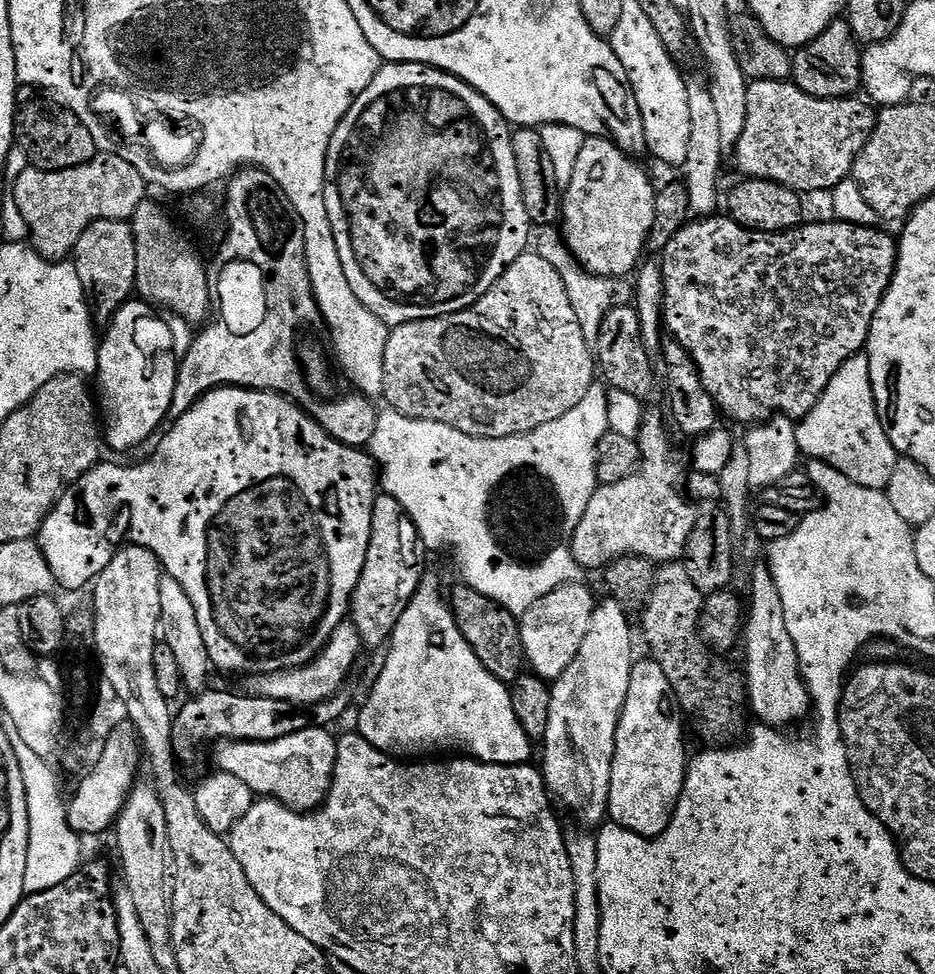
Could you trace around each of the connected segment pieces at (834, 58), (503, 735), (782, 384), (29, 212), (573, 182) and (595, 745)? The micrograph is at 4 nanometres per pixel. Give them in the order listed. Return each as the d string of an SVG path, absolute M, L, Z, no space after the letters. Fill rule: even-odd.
M838 18L833 24L826 26L826 30L818 34L818 38L814 38L803 48L795 49L792 56L791 83L797 84L802 91L814 98L843 100L855 97L861 91L863 79L862 45L844 18Z
M428 574L420 581L419 590L406 606L402 618L398 618L398 626L394 626L392 639L386 648L387 652L388 657L385 658L384 665L381 666L380 673L377 674L376 681L373 682L372 689L368 692L368 697L365 698L364 704L359 705L359 735L364 736L366 742L370 742L379 752L387 752L393 758L420 758L423 757L420 756L423 752L432 752L428 754L467 754L471 759L480 760L483 764L527 764L533 759L531 756L534 741L526 734L526 730L522 730L522 722L518 722L518 714L514 714L514 702L509 685L494 678L494 674L490 674L490 670L486 670L486 666L482 666L478 654L474 654L474 650L466 642L466 638L462 638L449 601L446 599L445 593L444 596L440 593L438 577Z
M713 214L707 218L696 218L684 224L674 238L664 248L662 267L664 269L664 310L663 323L670 331L671 339L677 340L698 366L698 374L702 378L702 386L710 390L717 409L724 412L732 420L743 426L751 426L763 422L773 414L788 416L794 422L804 419L810 410L822 398L826 386L830 386L830 378L852 356L859 356L865 351L868 342L868 330L876 317L878 306L890 286L896 273L896 250L898 240L888 232L879 232L879 227L831 222L832 224L801 223L798 228L788 232L752 232L734 222L727 214Z
M100 154L95 160L61 172L43 172L40 168L30 166L20 173L14 185L18 210L22 210L22 218L26 218L31 247L35 248L36 253L42 258L57 262L75 253L78 238L86 230L86 226L99 220L131 221L140 203L146 199L144 188L146 189L146 181L142 174L138 174L135 164L131 160L123 160L116 154Z
M588 138L585 139L582 146L582 154L578 154L578 163L574 166L574 178L570 178L570 186L563 189L562 192L562 235L563 241L567 244L572 256L577 260L578 264L590 275L608 276L608 277L627 277L629 274L637 271L638 265L641 263L642 257L645 255L648 247L648 235L654 226L654 202L656 201L657 185L652 185L650 177L644 173L644 168L638 161L632 160L629 153L623 148L619 148L607 138Z
M601 599L574 662L551 685L550 722L542 741L544 782L549 793L576 815L578 823L593 829L603 825L608 815L618 722L630 690L634 655L632 624L628 620L629 613L617 600Z

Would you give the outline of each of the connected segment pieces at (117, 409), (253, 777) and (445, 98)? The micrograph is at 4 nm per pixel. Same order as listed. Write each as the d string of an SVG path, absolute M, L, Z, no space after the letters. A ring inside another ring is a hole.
M143 299L129 300L107 325L108 333L103 333L98 344L100 357L94 376L100 379L98 396L106 421L102 436L107 447L109 444L116 452L128 452L146 443L152 435L155 437L161 431L160 423L168 420L174 398L178 360L175 355L172 357L172 332L167 322L152 312L153 305Z
M328 728L298 730L277 740L221 740L215 745L215 767L246 782L257 797L274 799L295 812L310 812L328 796L338 758L336 741Z
M385 63L379 73L373 75L370 86L366 91L360 96L357 96L354 106L350 106L346 118L340 120L336 135L340 138L343 138L344 135L352 137L348 140L348 156L342 157L340 164L333 163L329 166L324 175L326 214L330 214L330 226L334 230L334 242L338 242L338 258L342 258L342 270L346 270L346 282L350 282L350 290L354 290L358 302L362 302L362 306L366 306L366 310L370 310L370 314L374 314L384 324L395 326L397 324L405 324L406 322L418 322L426 318L438 318L446 314L454 314L458 310L466 310L470 306L474 306L474 302L478 302L478 298L482 298L486 294L486 290L490 290L490 286L494 286L494 282L498 282L498 278L502 278L502 274L506 269L525 252L526 244L524 244L524 239L530 234L531 236L533 235L534 225L524 214L522 186L518 182L518 166L514 162L514 146L510 142L510 125L508 121L503 119L500 113L495 111L492 105L487 103L483 96L477 94L465 80L459 80L458 77L452 76L448 72L443 72L441 68L432 68L428 64ZM404 75L417 76L417 78L420 79L420 84L416 80L408 80L405 84L399 84L399 82L392 77Z

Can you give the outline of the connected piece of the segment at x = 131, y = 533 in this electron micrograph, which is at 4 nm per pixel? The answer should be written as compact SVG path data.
M215 388L201 396L194 407L186 410L186 414L175 420L171 427L168 433L165 431L159 437L160 445L149 460L144 460L133 468L127 468L124 464L101 462L82 478L78 478L75 484L71 484L53 504L38 533L38 543L52 571L53 581L64 590L87 589L102 574L102 570L110 566L116 551L125 545L137 544L155 552L160 559L161 569L172 576L174 582L178 582L178 586L182 586L190 598L198 616L206 650L209 651L211 667L217 673L244 672L248 676L258 676L261 672L300 668L315 660L336 627L345 623L352 607L352 595L366 562L366 550L370 546L372 507L378 495L376 461L367 451L346 446L326 434L301 405L288 397L276 392L260 392L257 388Z

